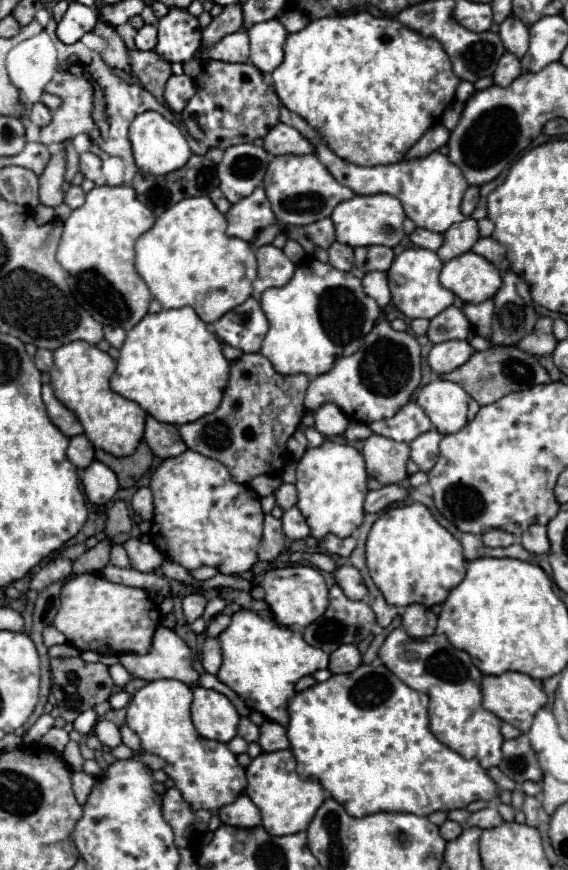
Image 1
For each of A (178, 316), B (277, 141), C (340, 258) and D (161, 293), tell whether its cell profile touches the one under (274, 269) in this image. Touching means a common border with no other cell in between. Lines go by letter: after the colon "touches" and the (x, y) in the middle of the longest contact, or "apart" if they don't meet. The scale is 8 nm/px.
A: apart
B: apart
C: apart
D: touches (256, 272)

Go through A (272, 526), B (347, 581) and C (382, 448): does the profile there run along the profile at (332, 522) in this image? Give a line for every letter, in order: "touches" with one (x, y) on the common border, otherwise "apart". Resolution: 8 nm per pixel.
A: apart
B: apart
C: touches (364, 463)

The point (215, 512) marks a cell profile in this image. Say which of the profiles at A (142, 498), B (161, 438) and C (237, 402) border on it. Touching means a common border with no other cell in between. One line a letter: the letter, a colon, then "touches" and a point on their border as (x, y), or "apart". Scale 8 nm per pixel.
A: touches (153, 502)
B: touches (176, 455)
C: touches (220, 463)

